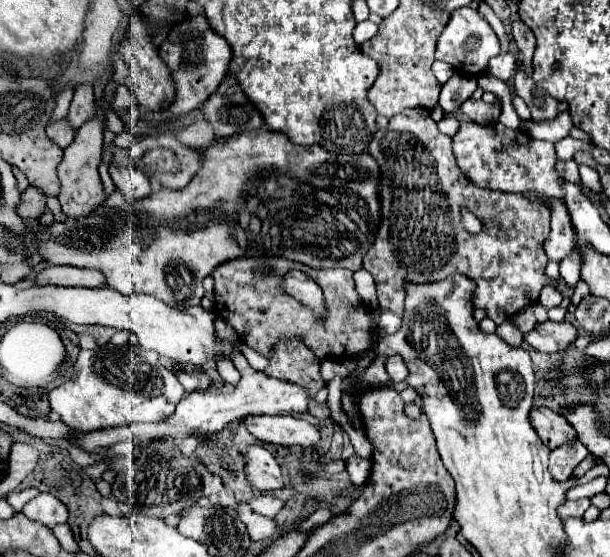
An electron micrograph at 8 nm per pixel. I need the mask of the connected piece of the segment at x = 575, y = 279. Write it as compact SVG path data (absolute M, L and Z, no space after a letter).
M572 254L560 262L560 280L564 282L566 288L576 288L580 282L580 258L578 254Z

